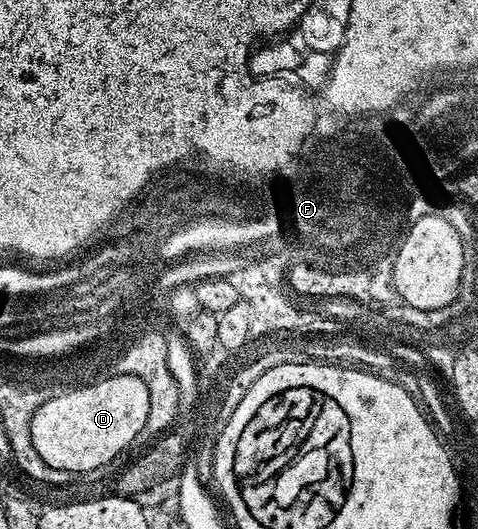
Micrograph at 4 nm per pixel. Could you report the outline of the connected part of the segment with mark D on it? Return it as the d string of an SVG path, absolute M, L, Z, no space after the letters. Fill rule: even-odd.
M132 374L103 376L102 382L93 385L91 389L73 395L50 397L36 411L30 426L32 427L32 447L36 447L36 455L48 463L48 467L56 467L60 471L82 473L102 468L121 458L130 444L138 441L138 436L144 431L149 415L148 387Z

